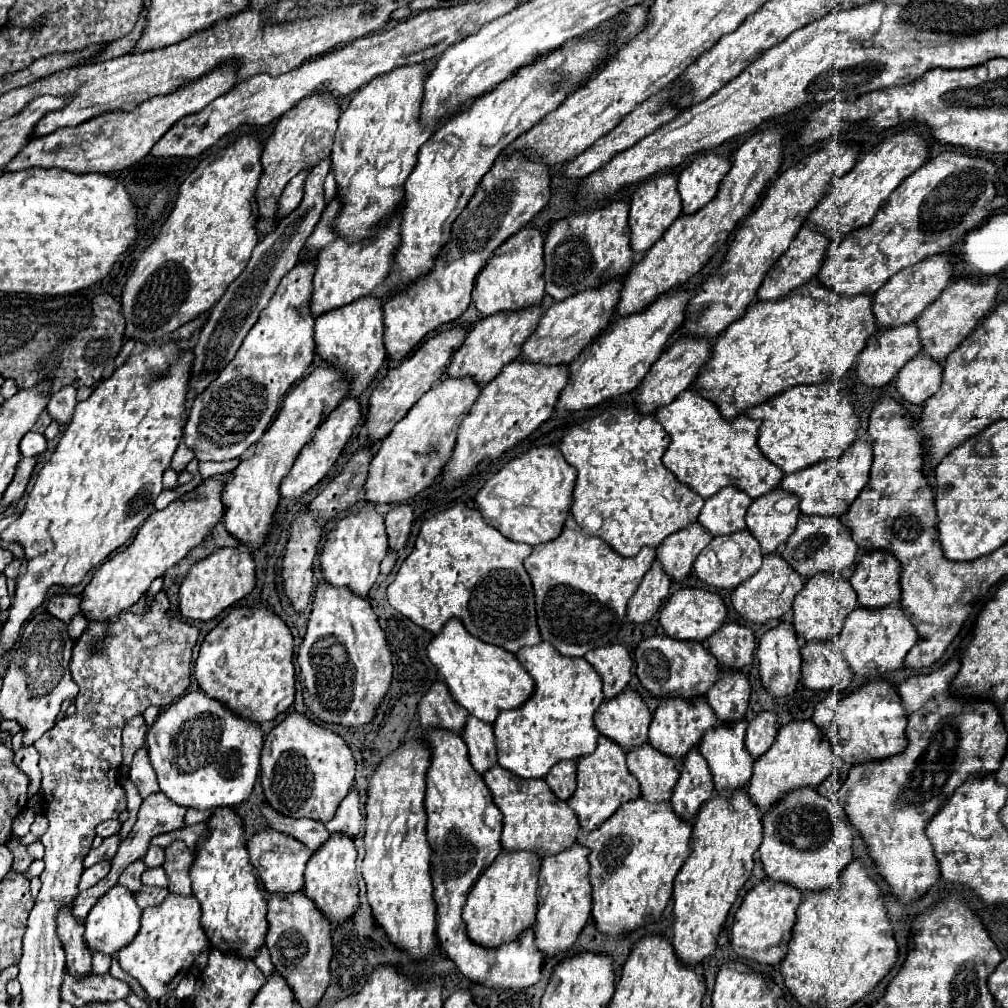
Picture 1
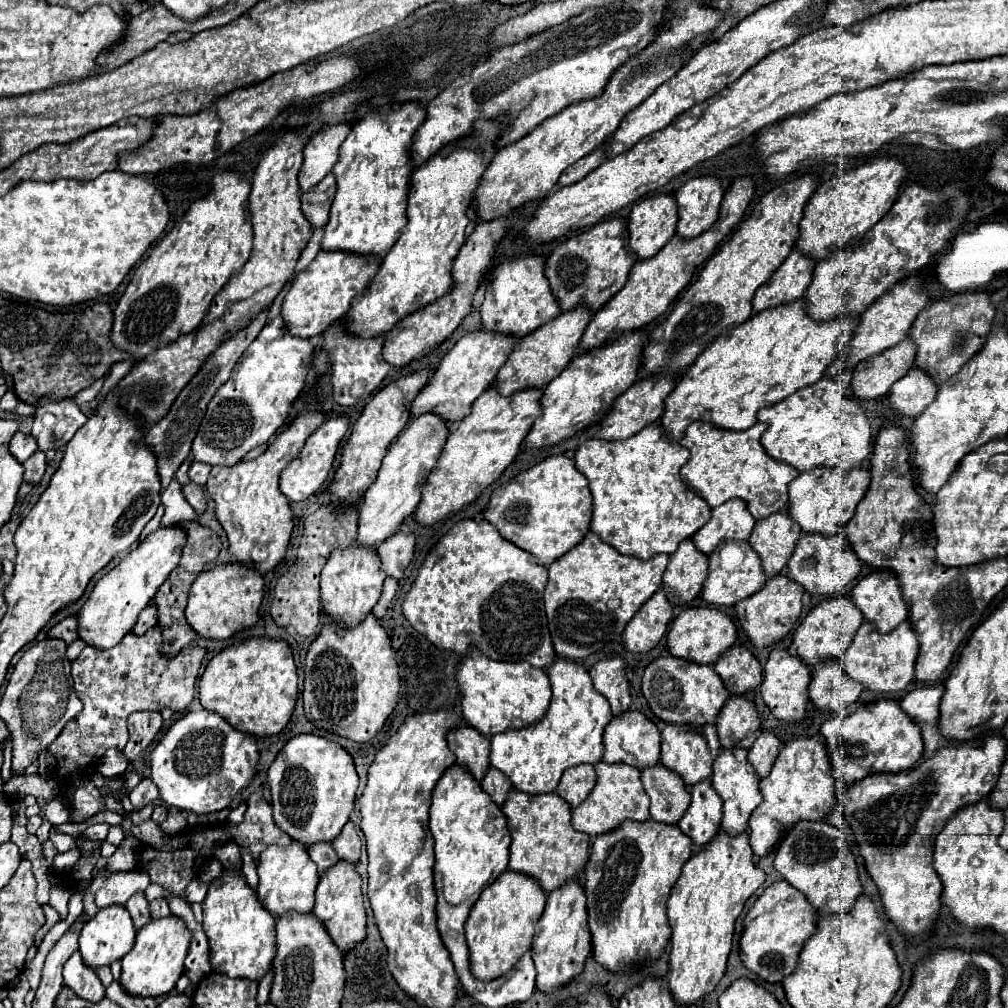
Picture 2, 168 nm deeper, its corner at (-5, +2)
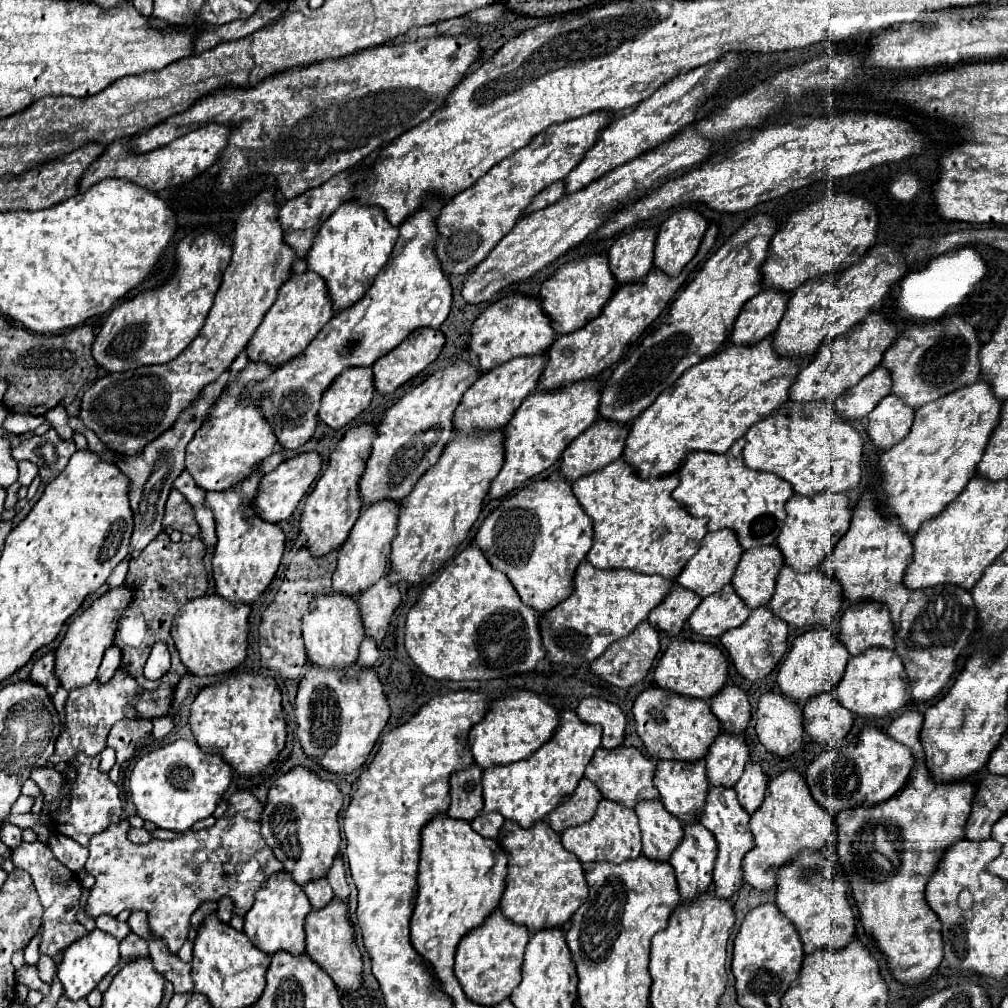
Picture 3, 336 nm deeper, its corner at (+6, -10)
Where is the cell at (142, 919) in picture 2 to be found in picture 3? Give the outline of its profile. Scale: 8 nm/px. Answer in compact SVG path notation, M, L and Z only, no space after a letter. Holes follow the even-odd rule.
M131 933L127 939L121 941L121 959L123 961L131 961L131 959L145 959L149 957L149 949L147 949L147 941L137 937L135 933Z

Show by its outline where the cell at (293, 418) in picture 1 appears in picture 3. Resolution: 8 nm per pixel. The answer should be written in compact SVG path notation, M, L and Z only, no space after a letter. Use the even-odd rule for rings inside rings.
M261 473L251 475L249 479L239 483L239 489L227 491L209 491L207 493L207 507L213 511L217 521L217 547L213 557L213 577L217 595L227 599L229 603L245 603L251 605L273 581L283 551L285 551L285 533L275 523L265 523L255 517L253 497L257 493L257 483ZM249 517L249 519L247 519Z

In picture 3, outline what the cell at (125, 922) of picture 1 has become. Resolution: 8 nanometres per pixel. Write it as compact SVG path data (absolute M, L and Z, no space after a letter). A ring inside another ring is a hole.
M93 929L91 933L87 933L81 941L75 941L69 949L63 951L63 959L57 971L57 977L63 985L63 995L71 1001L79 1001L83 997L87 997L97 983L119 963L119 941L113 939L111 935L105 935L103 931Z

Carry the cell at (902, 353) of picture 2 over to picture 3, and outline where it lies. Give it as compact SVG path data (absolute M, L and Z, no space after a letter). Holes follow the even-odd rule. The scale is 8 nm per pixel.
M879 365L869 375L865 375L855 387L851 387L845 395L841 395L833 403L833 411L837 411L837 415L841 415L841 419L845 421L861 419L869 415L875 409L875 405L889 393L891 375L883 365Z

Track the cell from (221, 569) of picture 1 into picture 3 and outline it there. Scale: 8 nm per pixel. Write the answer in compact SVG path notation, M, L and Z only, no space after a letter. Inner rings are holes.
M205 595L185 603L173 619L171 635L181 661L191 675L217 675L239 667L247 657L249 607L229 603L217 595Z

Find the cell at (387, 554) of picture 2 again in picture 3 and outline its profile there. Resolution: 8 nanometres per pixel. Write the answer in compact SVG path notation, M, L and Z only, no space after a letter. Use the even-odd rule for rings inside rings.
M383 575L375 583L375 587L371 587L371 589L367 589L359 595L357 605L359 605L359 611L361 611L365 635L375 639L377 647L383 643L383 639L387 635L391 615L395 613L399 603L401 603L399 589L389 585L387 575Z

